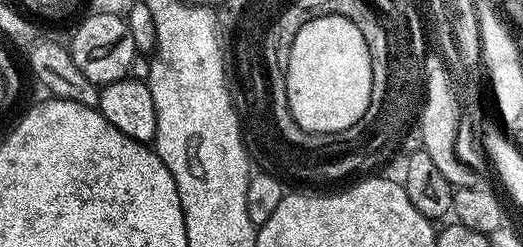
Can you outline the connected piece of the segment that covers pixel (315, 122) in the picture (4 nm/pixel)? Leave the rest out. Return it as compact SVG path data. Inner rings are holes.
M321 16L315 20L306 21L306 24L299 28L296 38L290 43L289 49L285 53L284 69L287 106L292 118L299 127L307 133L318 134L318 132L338 132L338 134L345 134L354 124L360 122L361 116L369 109L371 97L375 95L374 87L372 86L372 58L368 54L368 42L364 42L364 34L360 34L360 30L356 25L343 16Z

